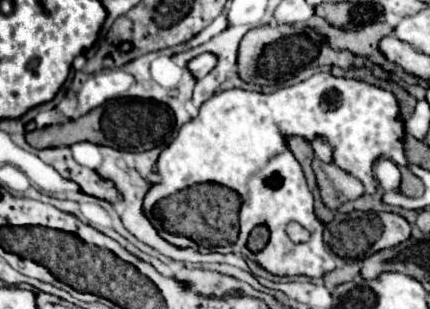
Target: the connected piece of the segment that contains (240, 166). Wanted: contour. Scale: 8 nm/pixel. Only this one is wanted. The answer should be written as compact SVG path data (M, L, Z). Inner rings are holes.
M316 73L296 85L278 89L274 93L256 93L256 91L244 91L244 89L228 89L222 93L216 93L214 97L210 97L208 101L202 103L200 107L200 115L196 119L190 119L176 135L176 139L160 153L158 157L158 175L160 175L160 183L154 183L150 193L146 195L144 201L144 211L146 209L154 209L154 203L158 203L162 197L170 197L176 191L182 191L190 185L202 183L202 181L218 181L220 185L226 185L230 189L234 189L240 197L242 197L242 207L240 207L240 239L234 243L234 253L242 253L248 259L254 259L256 263L260 263L264 269L268 269L274 275L280 277L292 277L292 275L306 275L306 277L322 277L324 273L334 269L334 259L330 255L330 251L324 247L322 241L322 233L326 229L326 225L316 217L314 213L314 197L312 191L308 189L308 185L302 181L306 179L304 173L300 171L300 185L296 183L298 179L292 179L290 173L274 173L274 159L284 153L288 149L288 137L292 135L302 135L306 139L316 139L316 137L326 137L330 147L332 147L332 159L336 165L340 165L344 171L348 171L350 175L358 177L364 187L366 193L374 193L378 183L374 181L374 171L372 165L378 157L386 157L392 159L396 165L408 165L406 155L404 155L404 137L406 137L406 129L404 129L404 119L402 119L402 111L398 105L398 99L392 91L388 89L380 89L376 85L370 85L362 79L348 79L348 77L334 77L330 73ZM326 93L336 93L342 101L338 107L334 109L322 109L322 97ZM290 221L298 221L304 229L308 229L310 241L306 243L292 243L288 239L288 235L284 233L286 225ZM254 225L268 225L270 229L270 241L264 247L264 251L252 253L246 247L250 229Z

